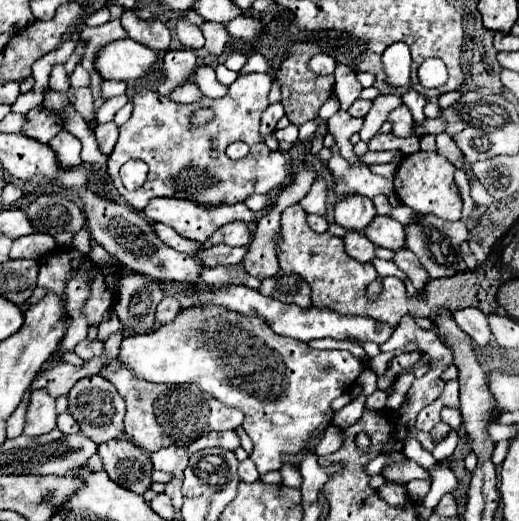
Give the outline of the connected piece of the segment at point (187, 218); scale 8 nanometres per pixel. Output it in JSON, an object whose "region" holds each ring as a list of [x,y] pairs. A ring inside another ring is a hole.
{"region":[[[154,198],[148,202],[148,206],[142,210],[146,218],[150,218],[152,222],[164,222],[168,226],[172,226],[180,236],[188,238],[188,240],[196,240],[196,242],[206,242],[220,226],[234,222],[234,220],[242,220],[242,222],[252,222],[254,220],[254,212],[246,208],[246,204],[234,204],[234,206],[218,206],[218,208],[202,208],[190,200],[178,200],[178,198]]]}

